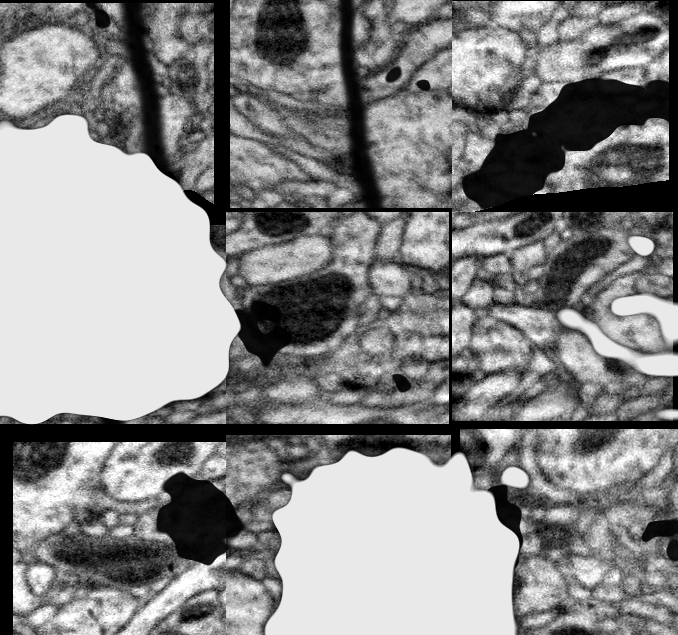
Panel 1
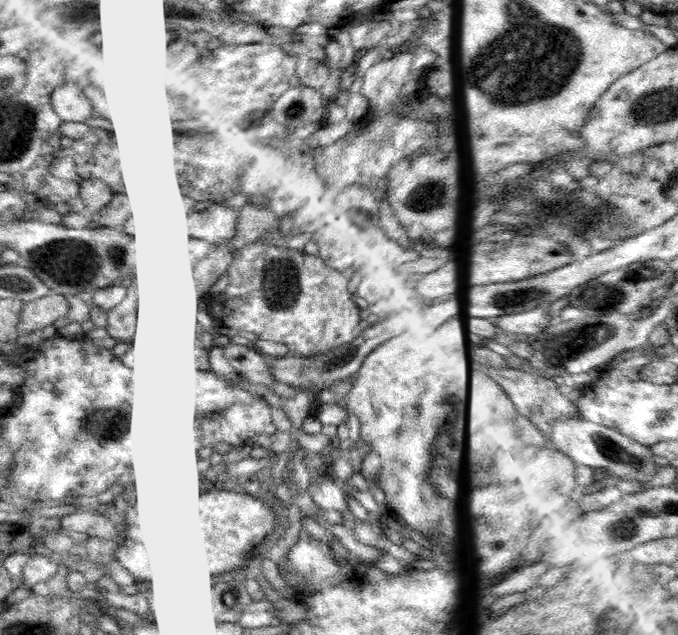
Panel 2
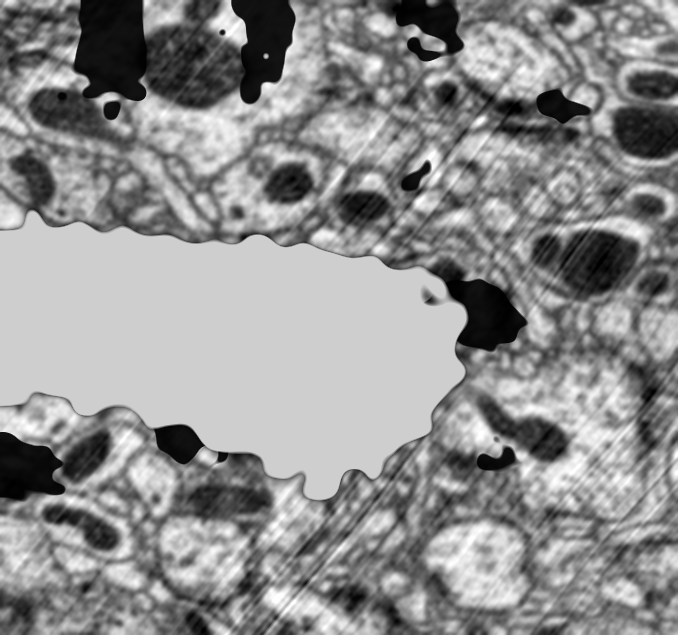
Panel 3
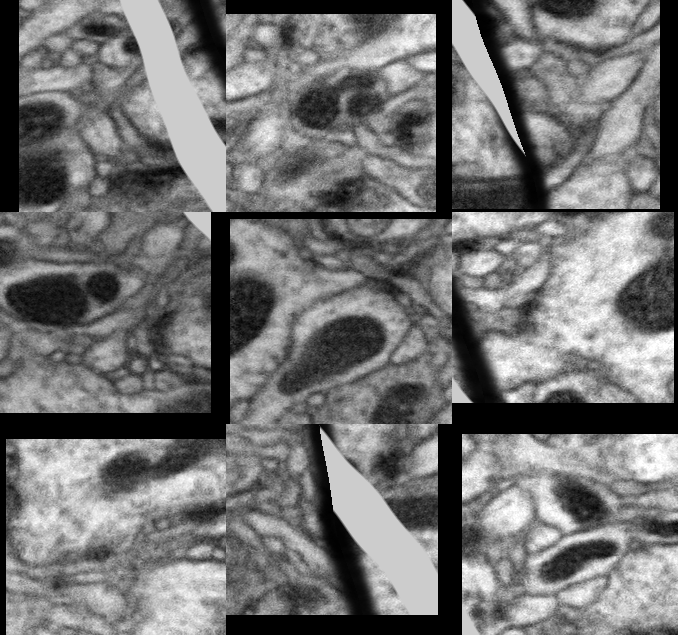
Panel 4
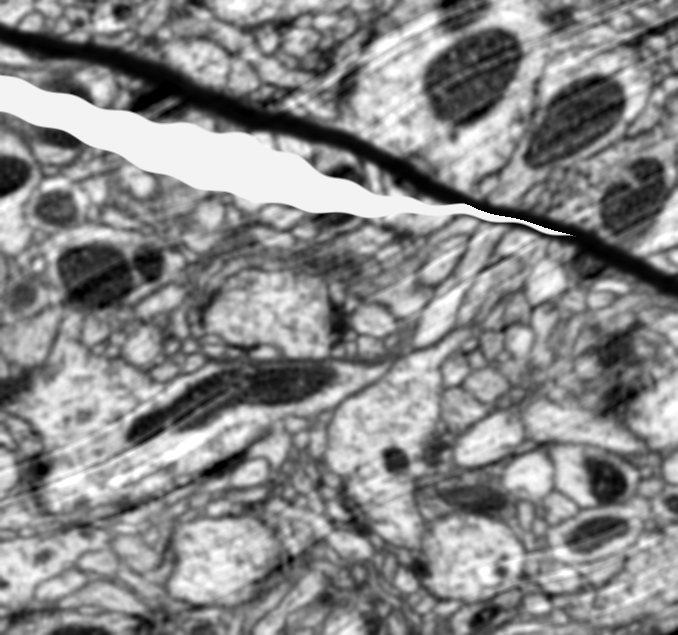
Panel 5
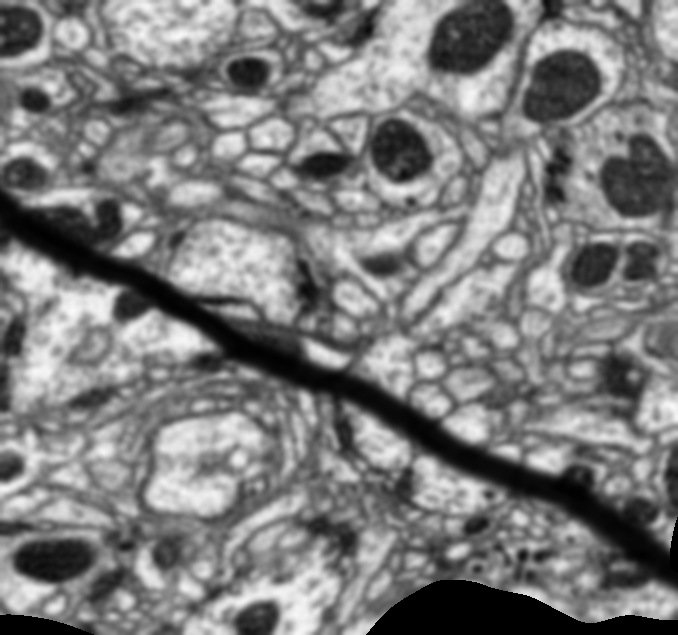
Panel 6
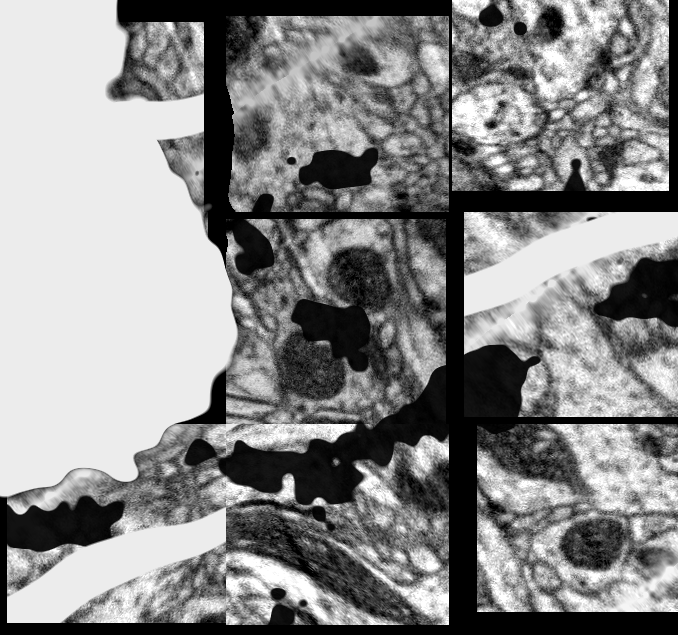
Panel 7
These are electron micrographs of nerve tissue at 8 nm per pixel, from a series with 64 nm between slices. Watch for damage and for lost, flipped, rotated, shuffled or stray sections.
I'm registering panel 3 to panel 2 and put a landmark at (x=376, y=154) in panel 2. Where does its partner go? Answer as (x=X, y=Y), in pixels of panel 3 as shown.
(x=356, y=141)

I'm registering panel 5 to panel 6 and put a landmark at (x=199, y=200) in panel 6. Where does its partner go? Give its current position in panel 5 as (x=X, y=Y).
(x=237, y=254)

